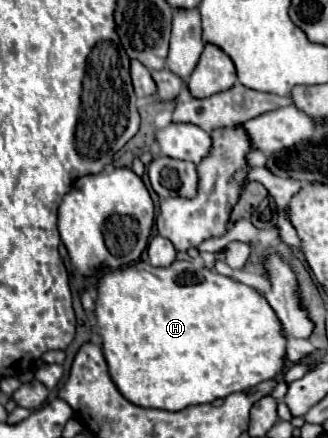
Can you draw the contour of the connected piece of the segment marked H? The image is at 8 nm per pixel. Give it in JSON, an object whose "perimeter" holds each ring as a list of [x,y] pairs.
{"perimeter":[[[141,260],[124,268],[109,270],[98,281],[98,297],[95,308],[96,320],[98,320],[96,326],[98,326],[100,340],[102,340],[104,358],[108,362],[108,372],[116,384],[116,388],[120,390],[120,394],[126,400],[130,400],[132,404],[142,406],[142,408],[160,408],[160,410],[168,410],[168,412],[178,412],[178,410],[184,410],[188,406],[210,404],[218,398],[226,398],[234,392],[244,392],[244,390],[248,390],[248,388],[252,388],[268,378],[274,378],[284,366],[282,356],[286,352],[286,338],[282,336],[282,326],[280,326],[274,310],[266,302],[266,298],[260,296],[254,288],[244,286],[244,284],[240,284],[228,276],[222,276],[214,270],[198,268],[198,272],[196,272],[196,266],[188,260],[174,260],[168,268],[154,268],[152,264]]]}

